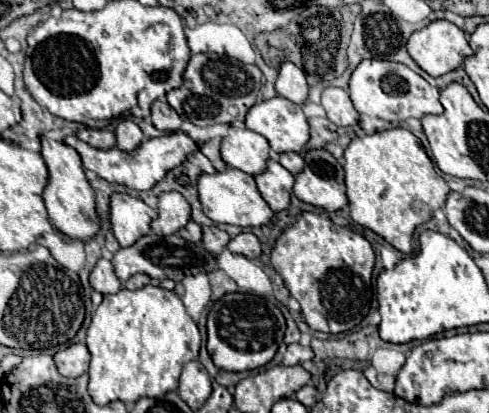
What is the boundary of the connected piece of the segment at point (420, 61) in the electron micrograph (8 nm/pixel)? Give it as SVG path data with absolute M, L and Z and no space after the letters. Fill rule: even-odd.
M431 21L427 27L415 31L407 43L407 49L409 49L409 55L415 59L415 63L433 77L455 71L457 67L463 65L465 57L473 55L469 41L465 37L465 31L461 31L457 25L449 21Z

